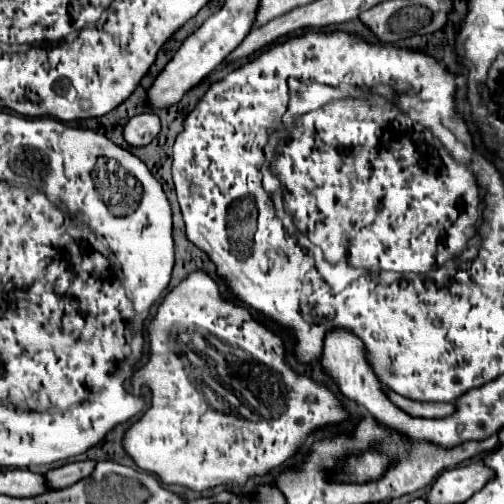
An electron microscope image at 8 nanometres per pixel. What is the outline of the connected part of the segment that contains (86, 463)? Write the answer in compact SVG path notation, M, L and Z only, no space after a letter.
M82 460L82 462L72 462L72 464L64 464L60 468L48 470L46 472L46 486L50 490L68 488L68 486L80 482L82 478L86 478L88 474L92 474L94 466L96 466L94 460Z

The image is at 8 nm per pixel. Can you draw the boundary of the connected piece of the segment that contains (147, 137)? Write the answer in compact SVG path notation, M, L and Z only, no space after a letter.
M156 114L134 116L122 130L124 140L134 148L148 146L158 136L158 132L160 132L160 118Z

